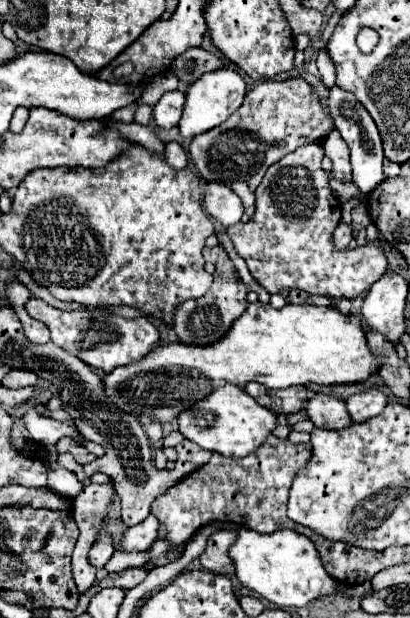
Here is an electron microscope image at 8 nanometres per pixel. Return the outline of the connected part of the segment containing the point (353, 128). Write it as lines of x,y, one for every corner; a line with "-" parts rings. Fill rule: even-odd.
333,87
329,93
329,111
335,123
335,129
341,133
341,137
345,139
345,143
351,149
351,167
353,167
353,183
361,189
361,193
369,193
373,191
383,179
383,143
377,131
375,121
371,119
371,115
367,113
367,109
357,101
355,95
351,95
349,91
343,91
339,87

